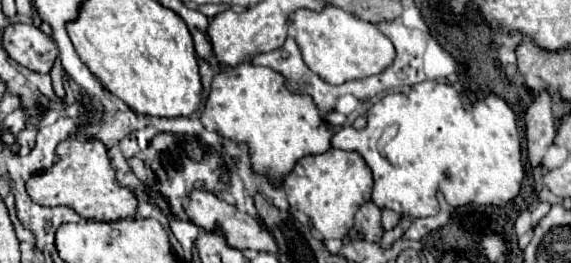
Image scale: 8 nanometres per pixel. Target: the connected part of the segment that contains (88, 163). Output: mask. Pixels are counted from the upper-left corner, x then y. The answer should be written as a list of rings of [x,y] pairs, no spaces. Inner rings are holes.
[[[69,137],[57,145],[55,155],[57,161],[49,171],[33,175],[27,181],[27,193],[35,203],[47,207],[67,205],[83,219],[95,219],[95,221],[117,221],[135,215],[137,199],[127,187],[121,187],[115,181],[115,171],[111,167],[107,149],[99,139]]]

